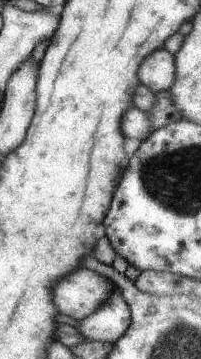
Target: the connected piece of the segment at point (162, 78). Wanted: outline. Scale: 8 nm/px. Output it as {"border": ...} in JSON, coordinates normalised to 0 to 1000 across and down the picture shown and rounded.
{"border":[[[811,128],[741,148],[682,192],[682,214],[756,259],[841,248],[861,237],[871,203],[866,159]]]}

